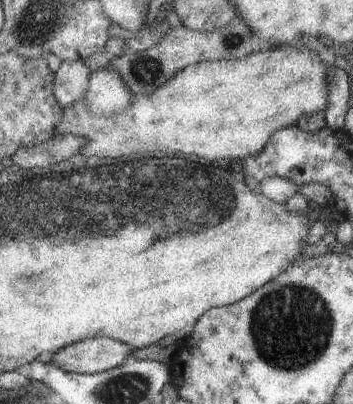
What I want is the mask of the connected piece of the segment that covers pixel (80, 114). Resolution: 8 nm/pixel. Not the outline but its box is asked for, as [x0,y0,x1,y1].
[54,43,330,163]

